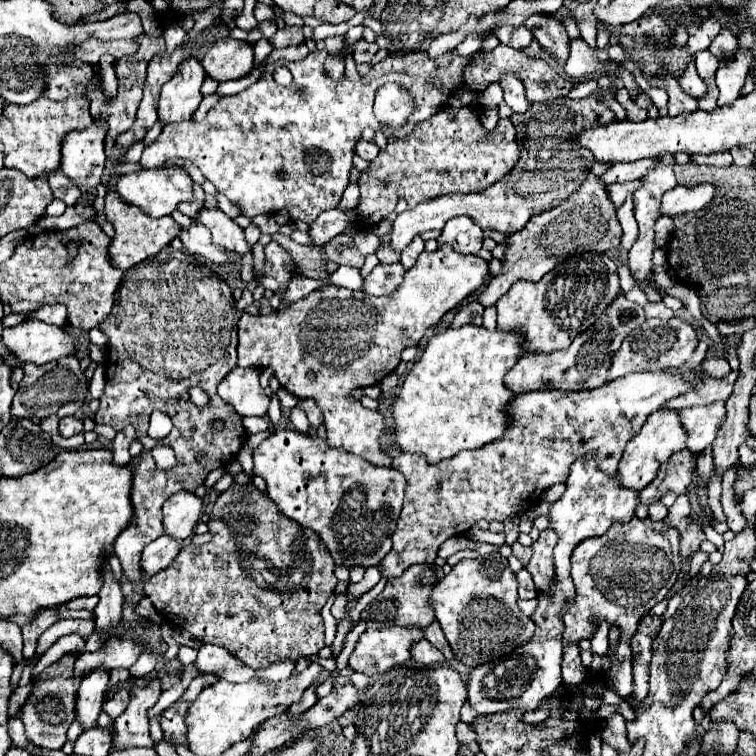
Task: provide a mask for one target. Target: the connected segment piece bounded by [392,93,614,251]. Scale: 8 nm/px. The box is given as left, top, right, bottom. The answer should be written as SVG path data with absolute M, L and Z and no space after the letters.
M598 93L584 99L564 97L554 103L534 103L526 115L512 115L522 155L514 171L510 171L506 179L494 183L494 187L482 191L482 195L440 195L400 213L392 229L392 247L402 251L418 233L426 229L442 229L446 219L458 215L466 215L480 227L492 227L504 235L522 229L532 215L542 213L558 205L566 195L572 195L590 173L594 159L590 159L590 151L582 151L582 147L578 147L578 129L598 127L612 121L614 113L606 105L600 105Z

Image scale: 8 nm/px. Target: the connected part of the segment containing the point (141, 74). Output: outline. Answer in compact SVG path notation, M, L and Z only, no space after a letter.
M142 33L138 37L138 43L140 43L140 49L136 51L134 59L128 59L128 61L116 61L116 75L118 75L118 95L112 99L112 101L106 101L104 95L102 95L102 89L100 89L100 79L98 75L94 77L94 81L88 85L88 91L86 91L86 97L90 99L90 113L98 119L98 121L104 121L108 123L108 135L106 135L106 157L110 161L120 161L124 157L124 149L118 149L116 147L116 137L124 131L130 129L130 125L134 123L136 119L136 109L138 109L138 103L142 99L142 89L144 89L144 81L146 81L146 67L150 63L150 59L154 55L162 55L166 51L166 45L164 45L164 39L152 39L148 37L146 33Z

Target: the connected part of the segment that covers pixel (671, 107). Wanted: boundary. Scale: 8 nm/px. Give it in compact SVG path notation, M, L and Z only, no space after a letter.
M666 73L662 77L650 77L650 85L652 87L662 87L666 89L666 93L670 95L670 101L668 101L668 115L680 115L680 113L690 113L690 111L696 111L698 109L698 101L690 95L686 95L682 91L682 87L678 85L678 81Z

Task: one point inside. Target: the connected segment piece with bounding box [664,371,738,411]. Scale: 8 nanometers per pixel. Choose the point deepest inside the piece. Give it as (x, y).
(710, 390)

